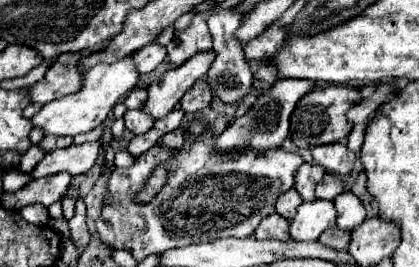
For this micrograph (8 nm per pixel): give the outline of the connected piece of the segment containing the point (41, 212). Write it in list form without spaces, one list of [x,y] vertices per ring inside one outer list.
[[[31,204],[31,206],[23,208],[23,210],[21,210],[21,216],[23,216],[29,224],[35,224],[35,226],[43,226],[43,224],[47,224],[47,220],[49,220],[49,212],[47,212],[47,208],[45,208],[43,204]]]

